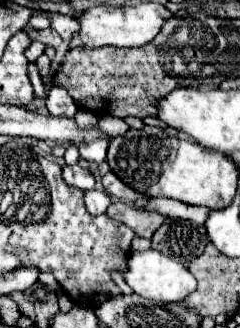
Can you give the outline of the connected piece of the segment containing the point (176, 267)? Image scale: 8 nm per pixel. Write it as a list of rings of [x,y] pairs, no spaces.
[[[155,249],[131,253],[125,281],[137,295],[151,299],[155,303],[177,303],[177,301],[183,301],[189,293],[193,293],[197,289],[197,279],[189,273],[189,269],[185,265],[169,259],[167,255],[163,255]]]

